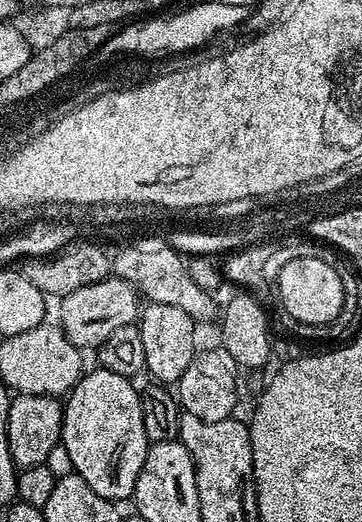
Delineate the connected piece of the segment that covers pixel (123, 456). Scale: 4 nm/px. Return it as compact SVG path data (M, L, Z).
M103 368L95 369L89 369L81 377L63 403L62 445L70 452L73 471L80 474L98 496L120 504L123 498L131 499L135 495L138 472L142 472L150 445L142 424L142 394L132 387L133 379Z

